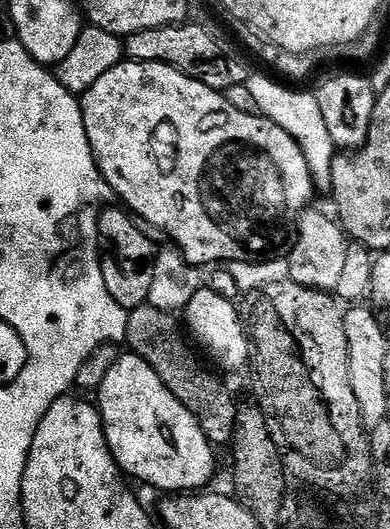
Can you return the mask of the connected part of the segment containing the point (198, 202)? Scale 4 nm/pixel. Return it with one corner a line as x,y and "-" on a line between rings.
126,59
115,65
95,86
88,88
80,97
81,101
81,127
87,134
87,142
91,142
93,157
97,163
97,169
104,178
108,191
118,196
120,203
133,216
142,216
160,230
166,231
170,241
185,255
188,264
198,266
220,265
222,262
242,260
244,263
275,260
288,257
291,251
291,237
297,227
297,221
310,207
315,193
313,175
309,169
307,158
301,147
283,130
283,126
275,126
265,116
260,114
252,116
243,114
243,110
235,110
231,102
227,102
224,94
211,90
211,86
203,86
195,78
167,66
163,62
139,62

